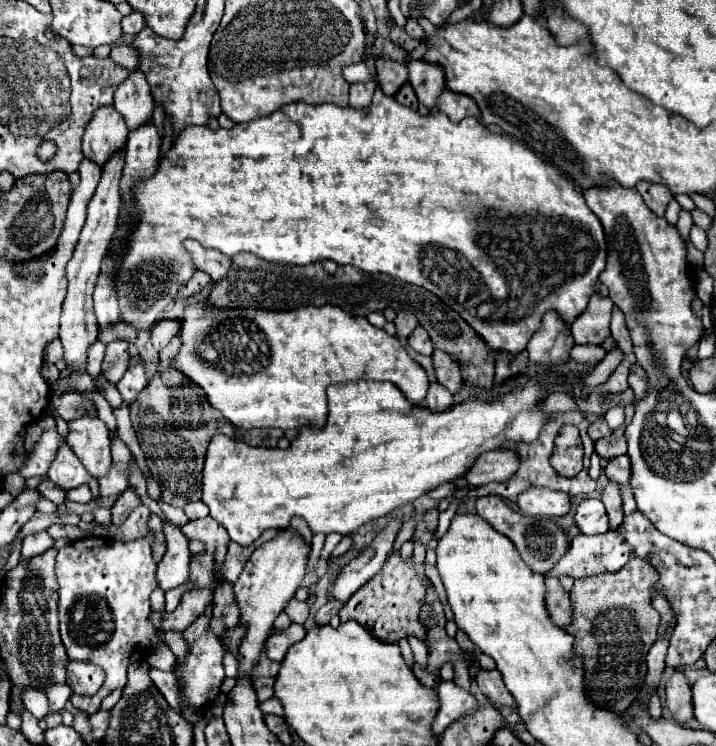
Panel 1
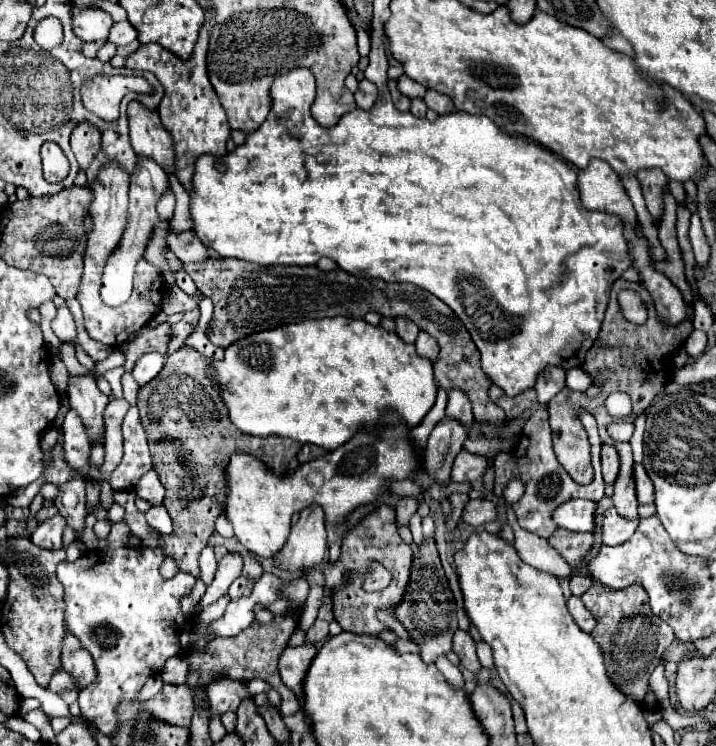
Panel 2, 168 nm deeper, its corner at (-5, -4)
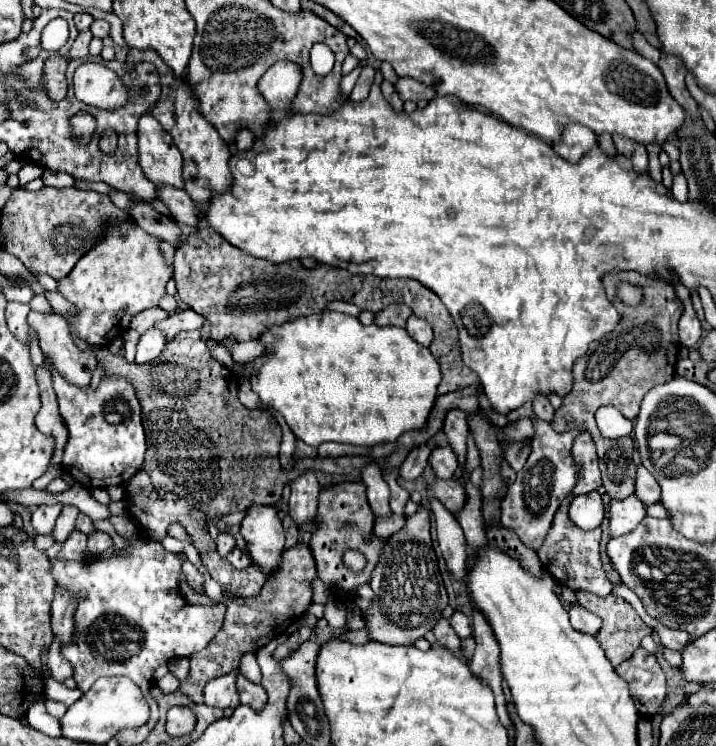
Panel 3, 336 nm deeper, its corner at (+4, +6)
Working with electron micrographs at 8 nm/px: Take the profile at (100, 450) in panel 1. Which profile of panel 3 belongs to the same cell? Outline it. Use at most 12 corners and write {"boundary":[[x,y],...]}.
{"boundary":[[29,312],[41,350],[69,384],[87,388],[97,366],[55,312]]}

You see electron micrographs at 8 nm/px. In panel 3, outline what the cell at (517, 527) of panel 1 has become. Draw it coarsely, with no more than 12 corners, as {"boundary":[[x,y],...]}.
{"boundary":[[437,480],[433,492],[453,514],[465,506],[465,488]]}

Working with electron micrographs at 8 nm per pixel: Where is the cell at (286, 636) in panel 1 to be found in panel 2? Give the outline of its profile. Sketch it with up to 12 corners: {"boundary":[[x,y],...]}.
{"boundary":[[288,646],[278,670],[282,682],[298,696],[304,722],[304,678],[316,656],[314,646]]}

